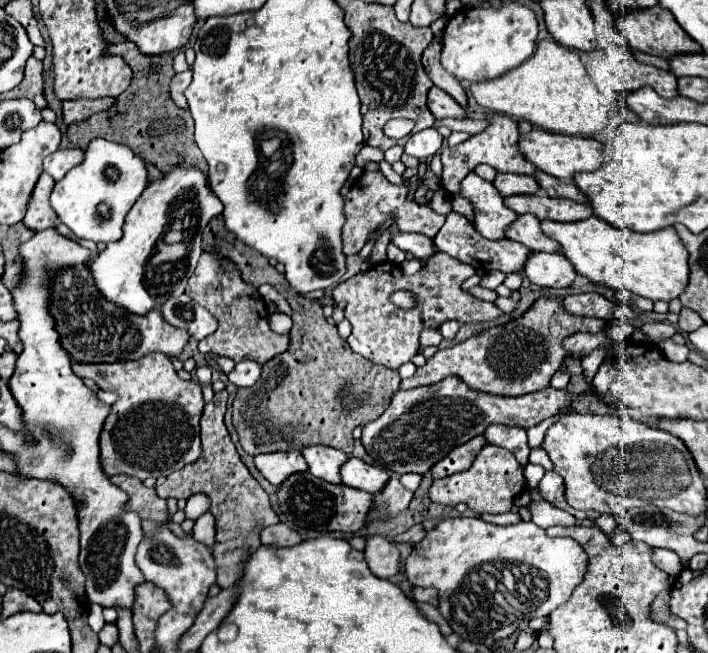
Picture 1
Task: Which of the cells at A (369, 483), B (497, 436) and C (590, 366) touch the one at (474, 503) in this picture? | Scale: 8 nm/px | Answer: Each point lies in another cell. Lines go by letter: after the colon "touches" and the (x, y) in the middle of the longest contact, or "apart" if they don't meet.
A: apart
B: touches (507, 450)
C: apart

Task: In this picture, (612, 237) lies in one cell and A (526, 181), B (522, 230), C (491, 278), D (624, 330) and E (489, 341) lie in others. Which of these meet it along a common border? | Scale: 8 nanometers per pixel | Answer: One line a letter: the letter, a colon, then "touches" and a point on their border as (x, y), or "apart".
A: apart
B: touches (548, 236)
C: apart
D: apart
E: apart

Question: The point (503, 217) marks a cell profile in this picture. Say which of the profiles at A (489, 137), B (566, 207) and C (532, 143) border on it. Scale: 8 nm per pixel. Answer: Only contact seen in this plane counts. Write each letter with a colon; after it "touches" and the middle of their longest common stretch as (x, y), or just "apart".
A: touches (464, 197)
B: touches (509, 208)
C: apart

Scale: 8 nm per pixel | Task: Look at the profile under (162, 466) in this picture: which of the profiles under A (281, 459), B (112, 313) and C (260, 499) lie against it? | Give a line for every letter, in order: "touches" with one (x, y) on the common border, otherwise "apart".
A: apart
B: touches (122, 360)
C: touches (200, 444)

